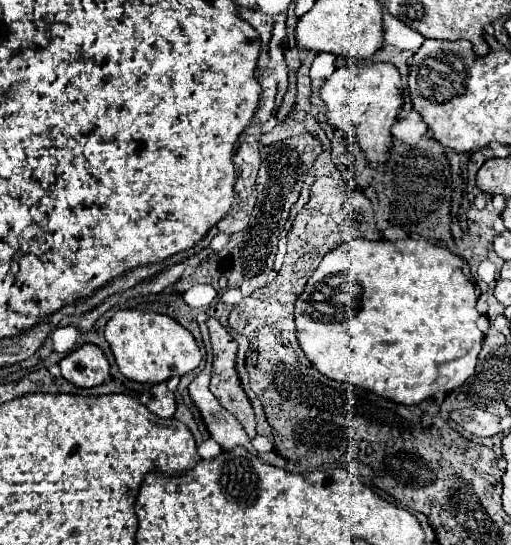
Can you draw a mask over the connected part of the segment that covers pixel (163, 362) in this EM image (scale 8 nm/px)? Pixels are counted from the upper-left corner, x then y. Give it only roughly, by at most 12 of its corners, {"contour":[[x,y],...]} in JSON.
{"contour":[[119,310],[105,326],[119,372],[167,382],[201,362],[179,322]]}

